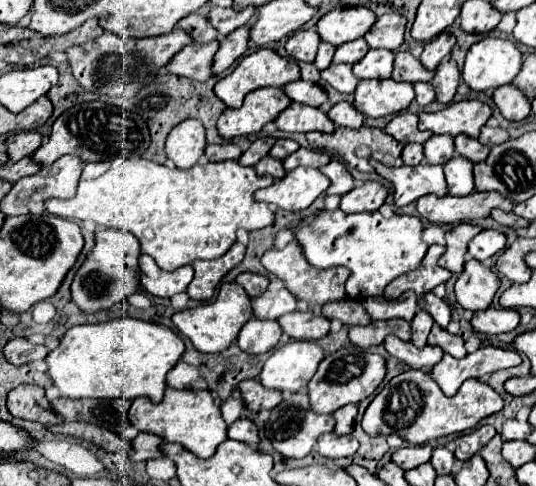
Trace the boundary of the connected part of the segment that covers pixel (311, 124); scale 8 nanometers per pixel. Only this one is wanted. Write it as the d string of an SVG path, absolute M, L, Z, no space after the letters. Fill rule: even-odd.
M291 102L289 108L277 116L275 126L283 132L313 132L313 130L325 134L335 132L335 124L329 120L325 112L297 102Z

